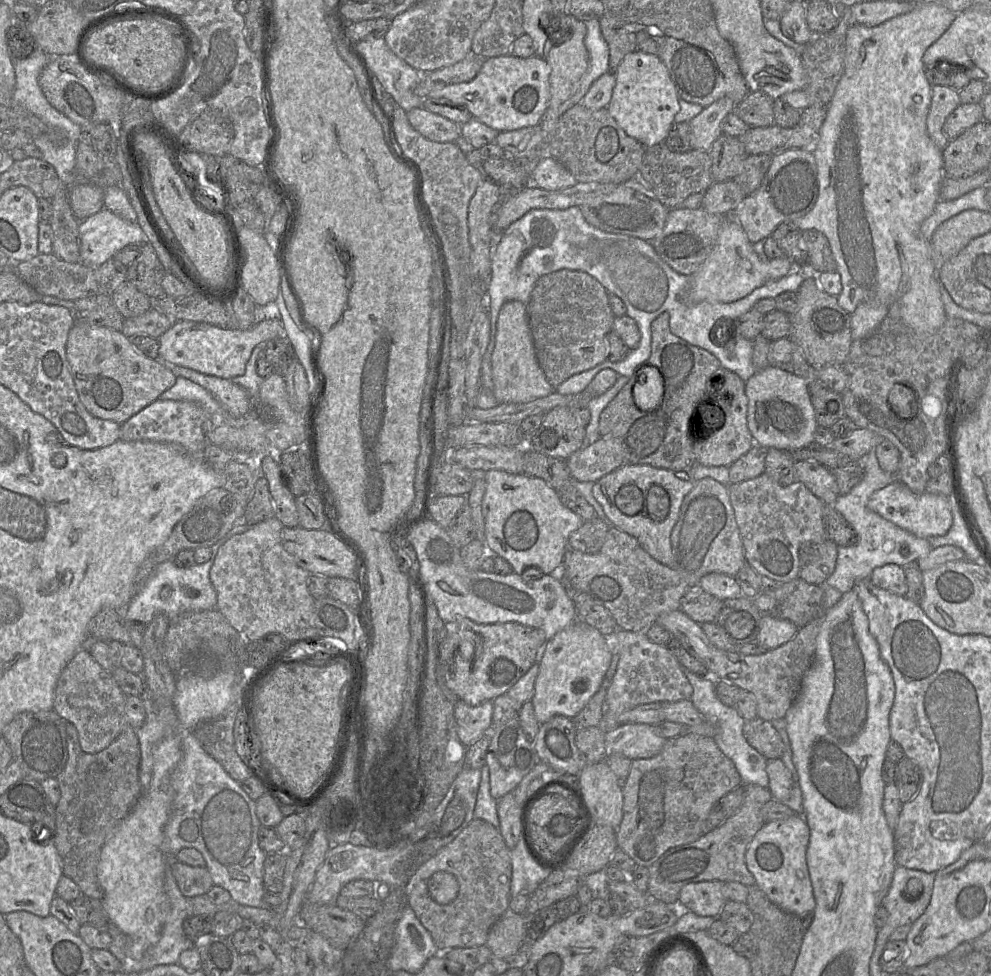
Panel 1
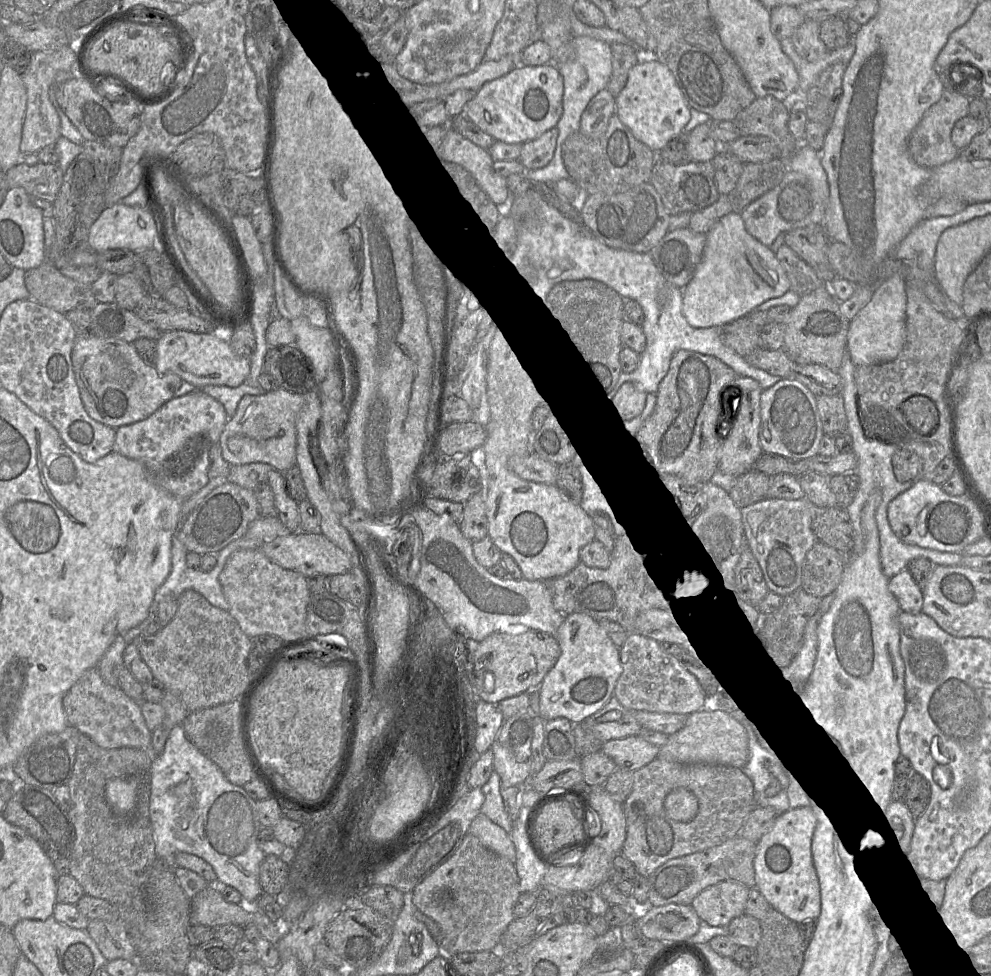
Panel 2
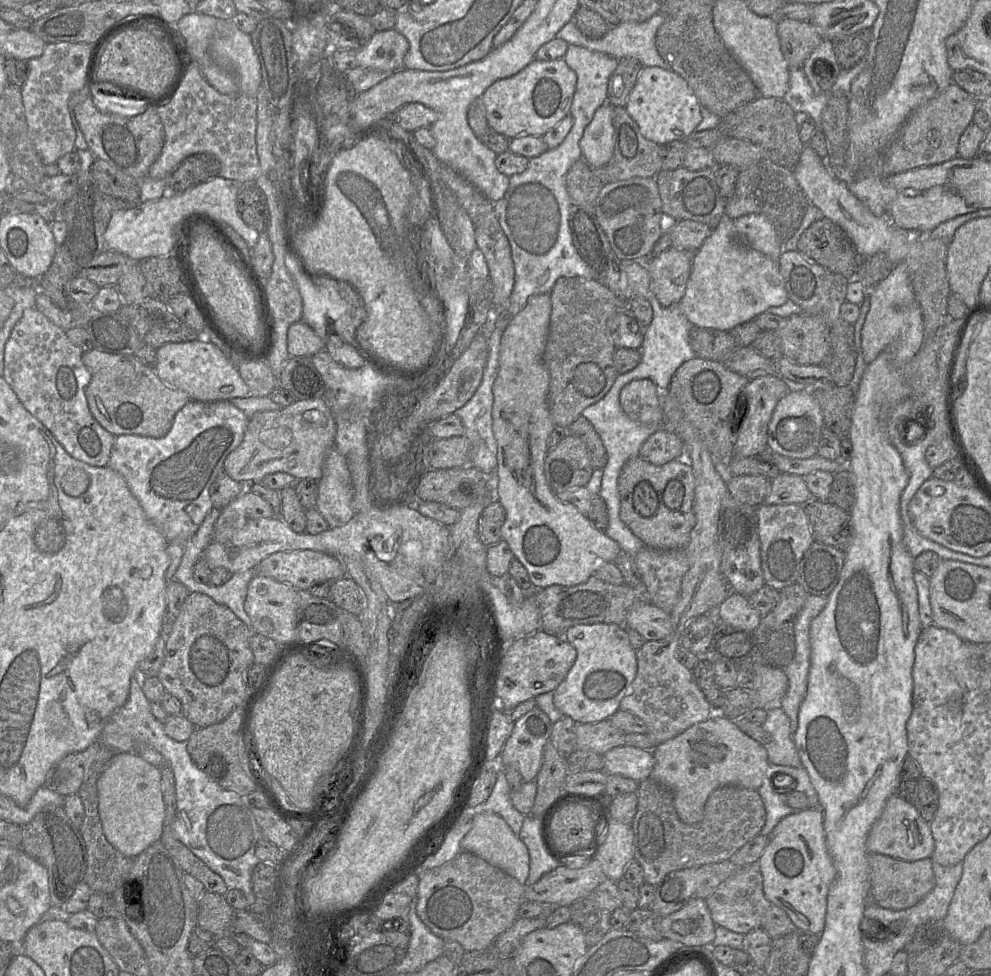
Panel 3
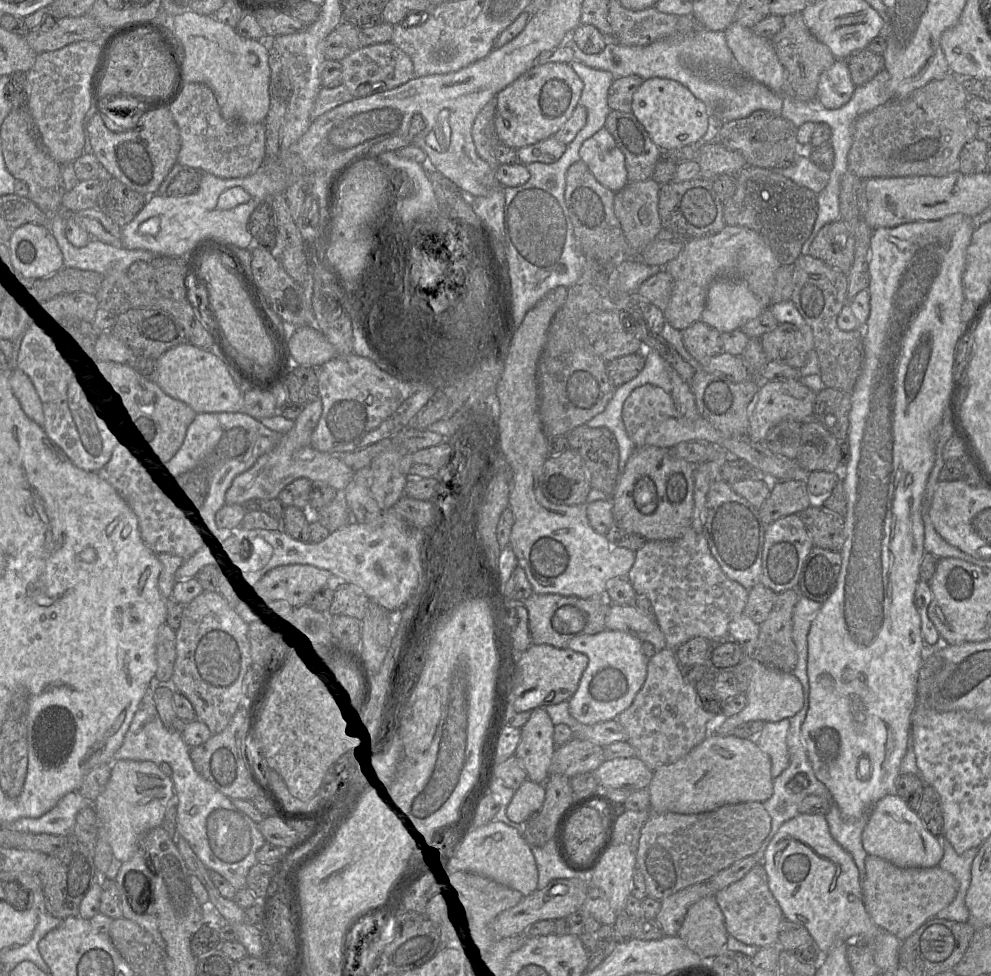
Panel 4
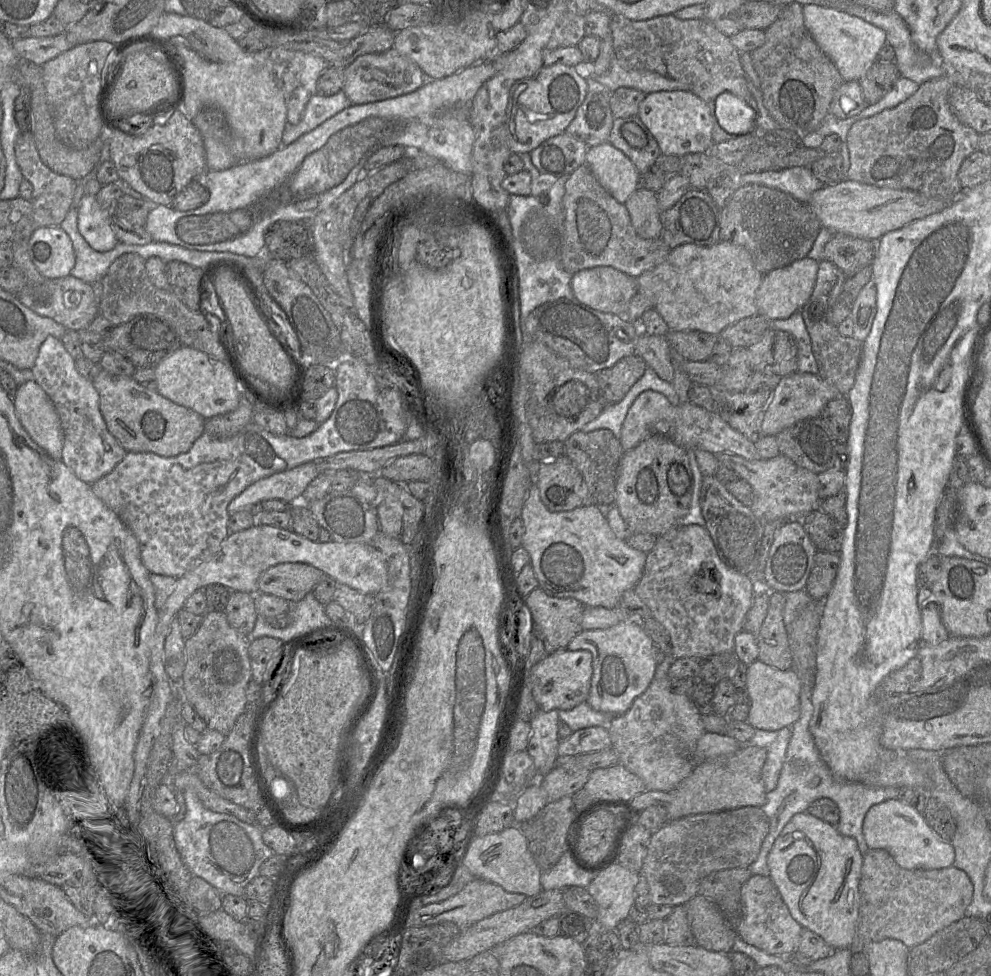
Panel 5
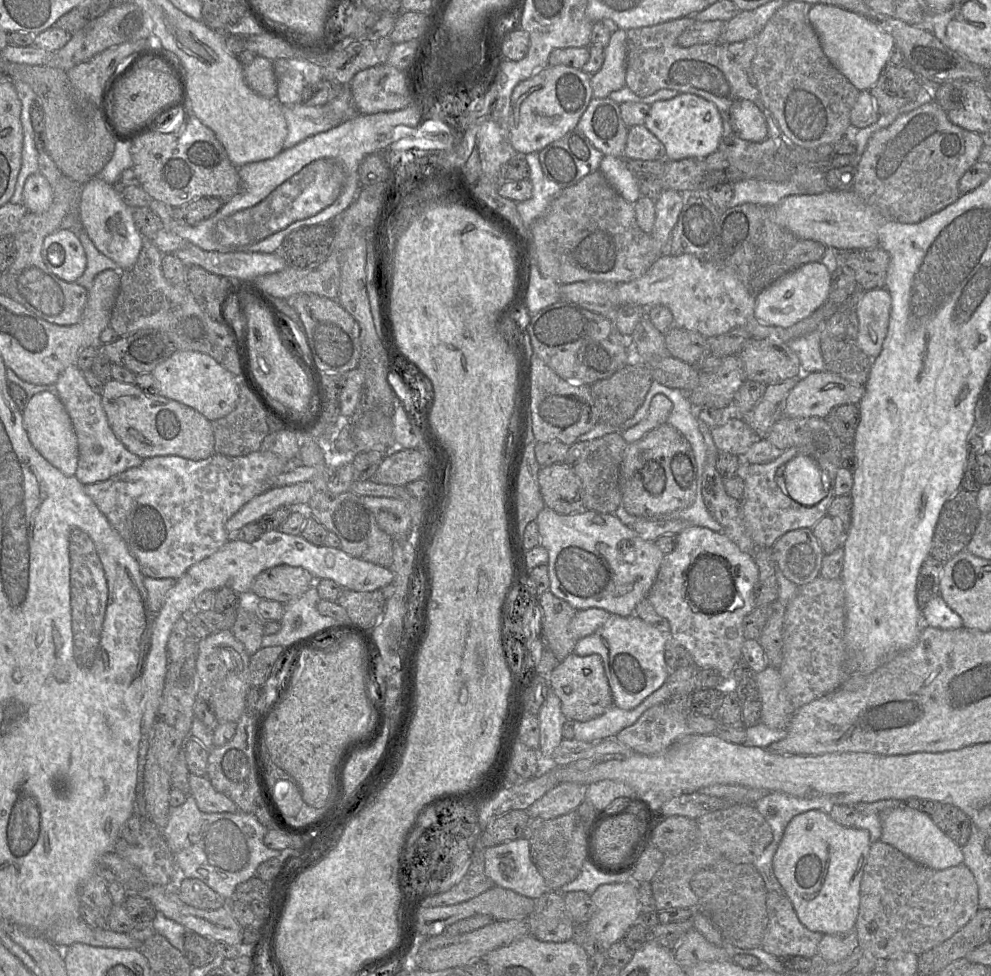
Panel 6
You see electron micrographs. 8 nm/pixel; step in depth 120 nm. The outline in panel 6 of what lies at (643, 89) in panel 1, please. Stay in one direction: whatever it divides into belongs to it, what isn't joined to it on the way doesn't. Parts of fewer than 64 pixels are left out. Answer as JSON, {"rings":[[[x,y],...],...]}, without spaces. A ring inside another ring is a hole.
{"rings":[[[679,93],[672,99],[651,104],[644,125],[665,146],[667,161],[705,159],[719,149],[723,132],[722,116],[716,105],[700,96],[687,93]]]}

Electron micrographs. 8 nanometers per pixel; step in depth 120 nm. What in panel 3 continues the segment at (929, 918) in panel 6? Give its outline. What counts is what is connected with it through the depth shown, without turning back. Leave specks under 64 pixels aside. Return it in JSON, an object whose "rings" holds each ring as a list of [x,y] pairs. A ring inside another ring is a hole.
{"rings":[[[869,854],[871,898],[879,906],[894,911],[917,905],[935,886],[931,858],[908,862],[883,854]]]}

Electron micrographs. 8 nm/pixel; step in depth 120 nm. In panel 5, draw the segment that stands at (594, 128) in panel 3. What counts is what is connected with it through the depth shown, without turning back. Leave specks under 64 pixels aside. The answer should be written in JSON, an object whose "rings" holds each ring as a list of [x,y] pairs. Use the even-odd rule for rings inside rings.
{"rings":[[[608,141],[589,147],[586,165],[600,185],[622,204],[639,187],[640,173],[632,161]]]}

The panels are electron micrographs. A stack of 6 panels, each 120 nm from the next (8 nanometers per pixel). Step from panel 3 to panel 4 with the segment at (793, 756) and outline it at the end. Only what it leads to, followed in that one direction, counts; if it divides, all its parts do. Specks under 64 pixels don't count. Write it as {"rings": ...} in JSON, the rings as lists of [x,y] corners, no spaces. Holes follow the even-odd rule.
{"rings":[[[789,718],[777,722],[765,722],[755,741],[758,747],[770,757],[773,779],[778,777],[790,763],[786,743],[789,727]]]}

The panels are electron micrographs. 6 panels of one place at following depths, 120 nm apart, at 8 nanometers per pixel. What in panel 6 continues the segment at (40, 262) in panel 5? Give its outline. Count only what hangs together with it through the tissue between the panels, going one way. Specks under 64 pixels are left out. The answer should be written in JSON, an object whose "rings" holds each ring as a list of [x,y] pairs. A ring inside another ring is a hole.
{"rings":[[[65,228],[44,239],[41,255],[47,268],[66,282],[76,282],[86,269],[87,258],[80,240]]]}

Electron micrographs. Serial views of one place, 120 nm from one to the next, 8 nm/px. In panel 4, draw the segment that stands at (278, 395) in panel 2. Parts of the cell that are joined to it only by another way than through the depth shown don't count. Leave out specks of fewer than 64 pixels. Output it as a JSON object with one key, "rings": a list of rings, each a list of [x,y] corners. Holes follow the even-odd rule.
{"rings":[[[320,398],[312,401],[296,418],[294,427],[286,432],[278,444],[268,453],[258,458],[247,471],[237,475],[225,494],[229,504],[247,504],[255,499],[275,499],[280,492],[298,478],[307,478],[312,482],[325,482],[343,492],[354,479],[355,470],[346,465],[338,454],[316,450],[311,445],[311,436],[322,415]]]}

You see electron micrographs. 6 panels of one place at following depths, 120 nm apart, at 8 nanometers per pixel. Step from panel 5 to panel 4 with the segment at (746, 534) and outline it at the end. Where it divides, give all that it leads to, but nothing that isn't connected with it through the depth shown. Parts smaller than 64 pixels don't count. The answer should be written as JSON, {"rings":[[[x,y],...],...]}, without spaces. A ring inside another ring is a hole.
{"rings":[[[727,482],[711,484],[706,495],[703,533],[725,575],[748,590],[761,583],[765,531],[759,509],[738,495]]]}

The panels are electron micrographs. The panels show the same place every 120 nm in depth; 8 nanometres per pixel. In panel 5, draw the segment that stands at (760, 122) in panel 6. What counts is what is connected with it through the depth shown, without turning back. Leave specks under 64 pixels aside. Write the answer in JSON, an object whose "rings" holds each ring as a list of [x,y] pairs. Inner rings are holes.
{"rings":[[[728,92],[716,98],[715,115],[720,126],[733,136],[751,133],[756,125],[757,112],[747,102]]]}

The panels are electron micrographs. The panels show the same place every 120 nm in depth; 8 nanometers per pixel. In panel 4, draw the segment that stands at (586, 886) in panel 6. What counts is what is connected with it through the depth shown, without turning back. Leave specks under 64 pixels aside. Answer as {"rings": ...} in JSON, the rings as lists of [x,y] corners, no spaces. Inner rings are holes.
{"rings":[[[553,840],[544,846],[530,846],[538,870],[538,889],[542,889],[549,882],[560,878],[574,878],[582,876],[571,870],[565,863],[561,850]]]}

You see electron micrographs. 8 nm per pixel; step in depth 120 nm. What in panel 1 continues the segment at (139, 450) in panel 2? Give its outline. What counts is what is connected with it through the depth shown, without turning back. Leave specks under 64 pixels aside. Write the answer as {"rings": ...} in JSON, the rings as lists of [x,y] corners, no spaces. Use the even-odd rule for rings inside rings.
{"rings":[[[158,399],[121,424],[119,439],[127,442],[152,441],[176,444],[193,457],[204,459],[206,436],[202,424],[211,416],[195,402]]]}

